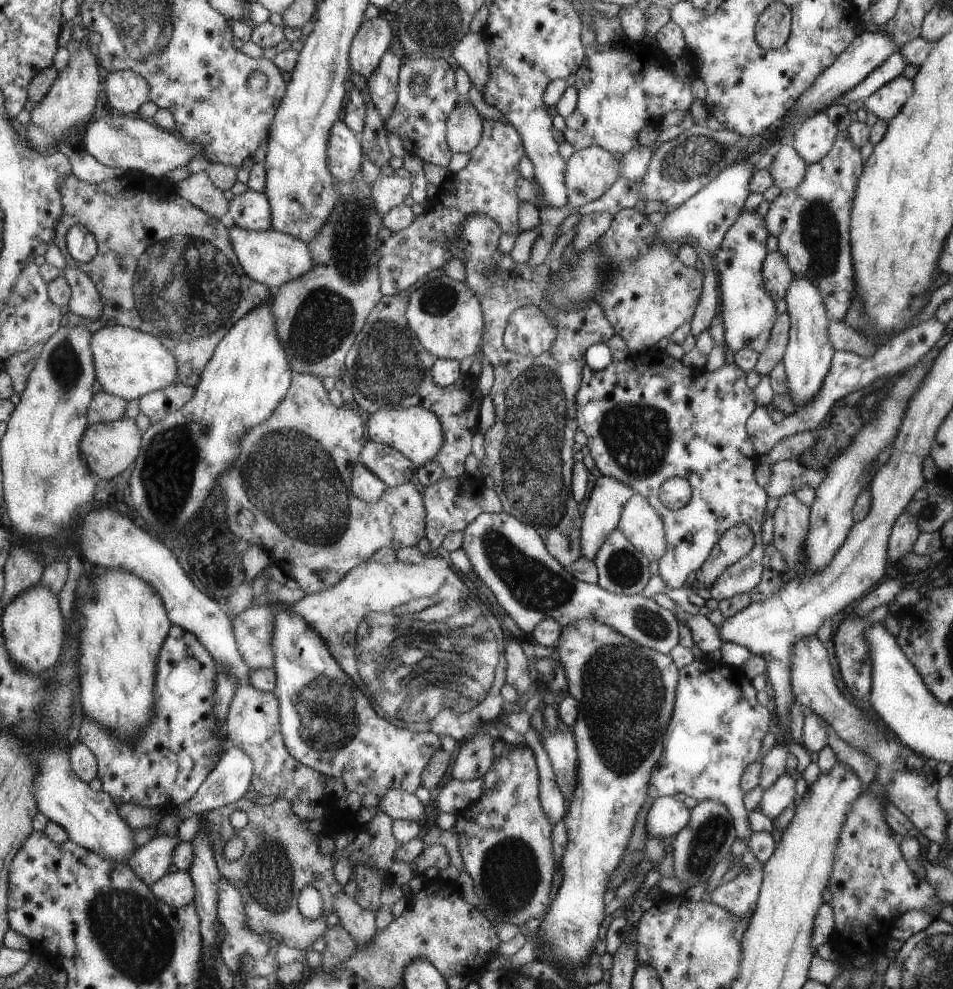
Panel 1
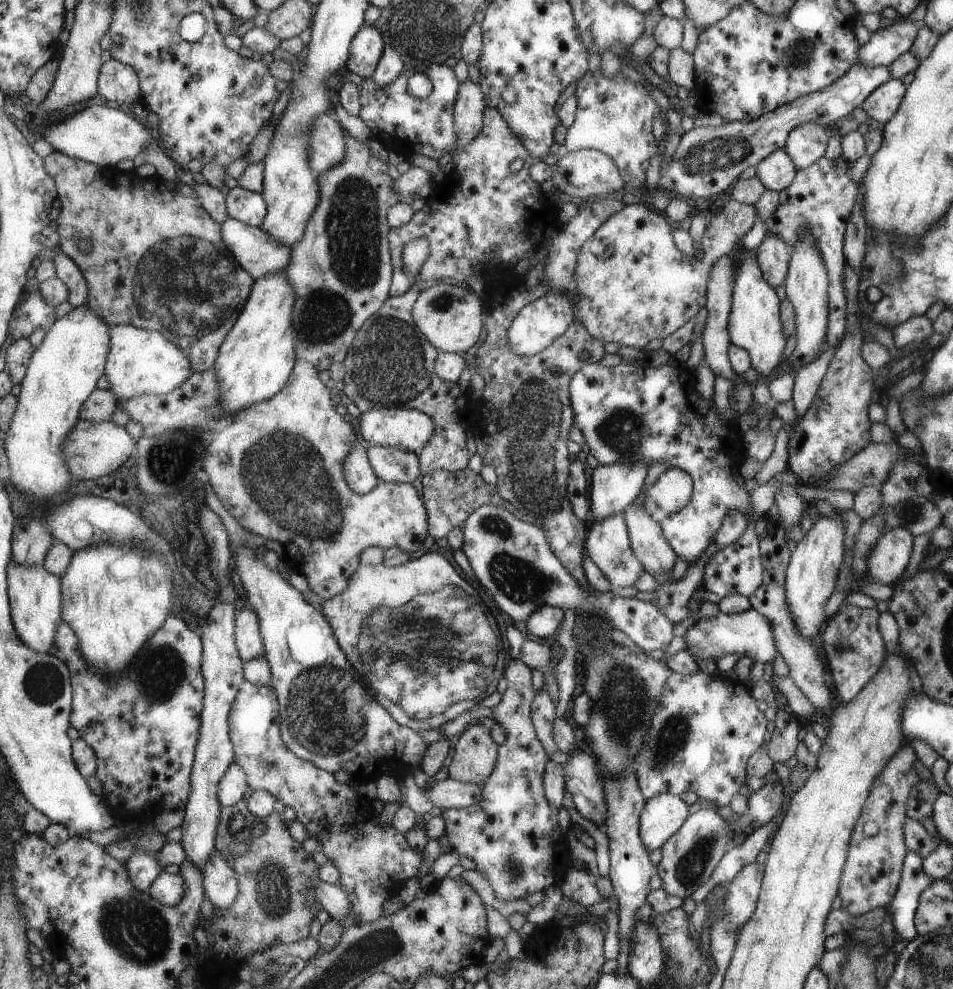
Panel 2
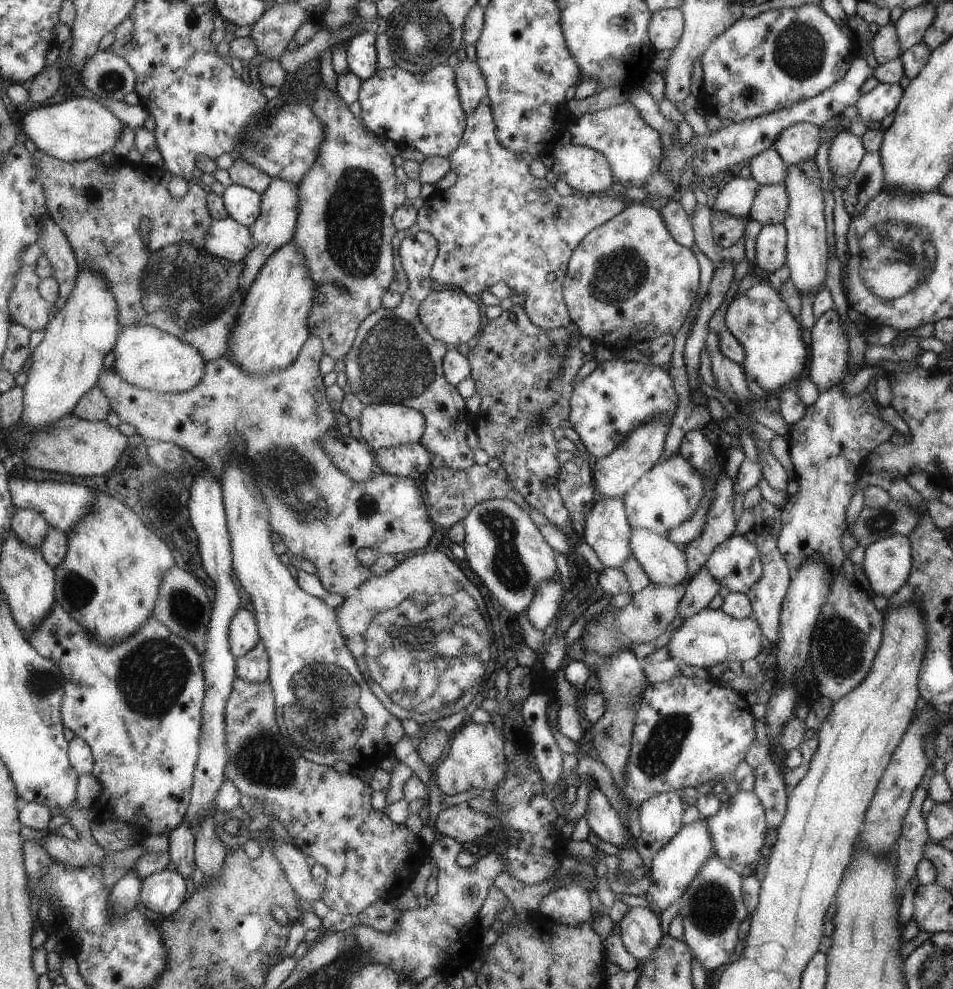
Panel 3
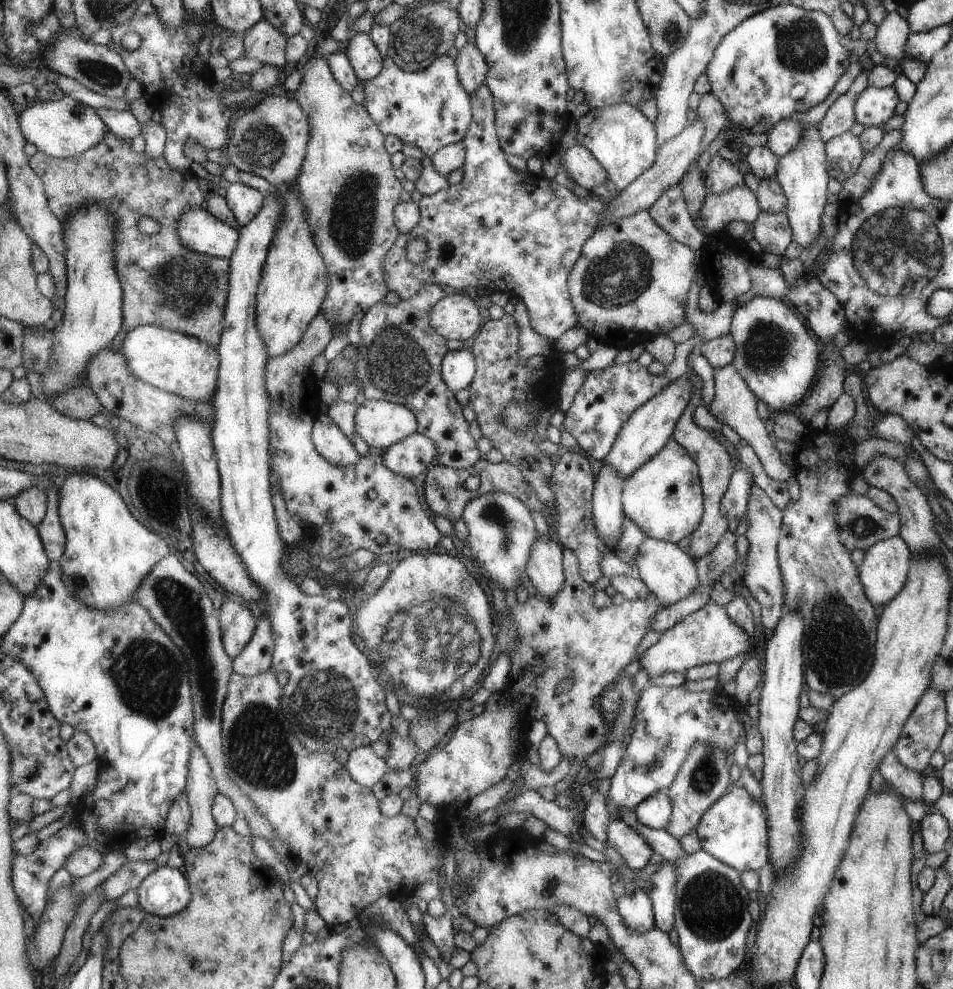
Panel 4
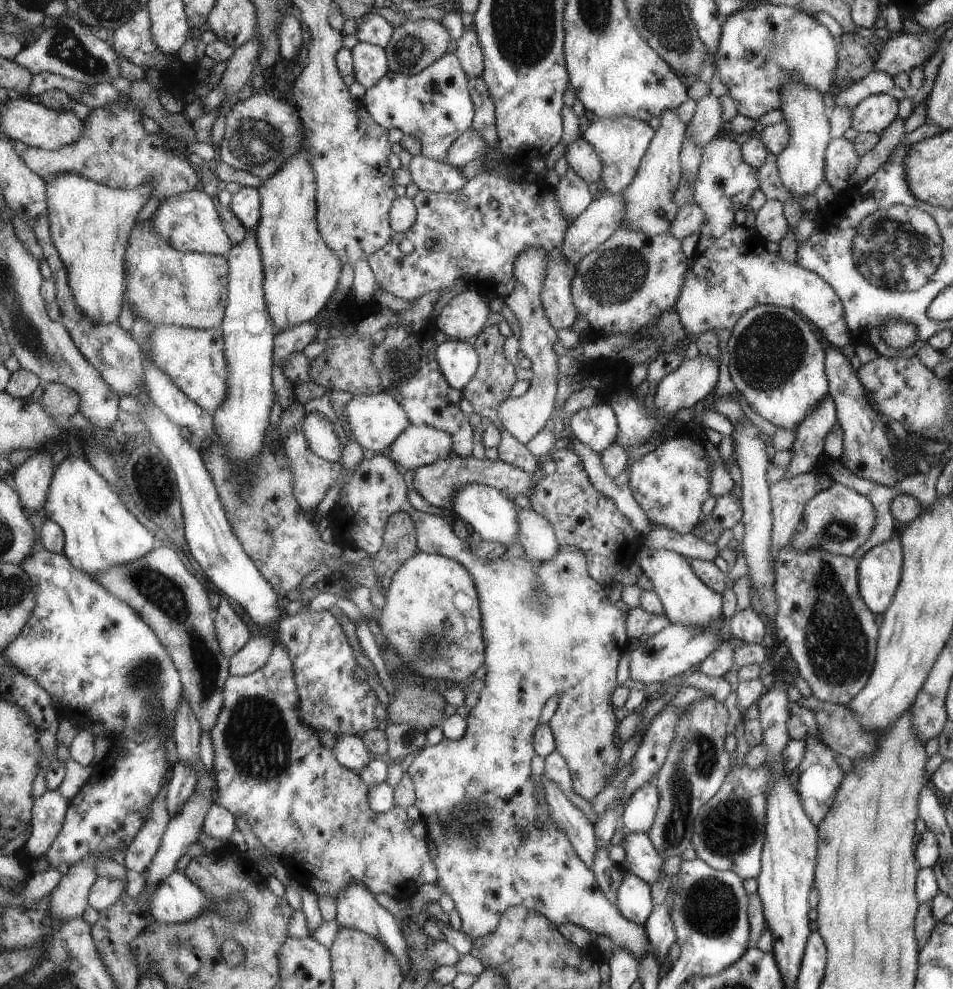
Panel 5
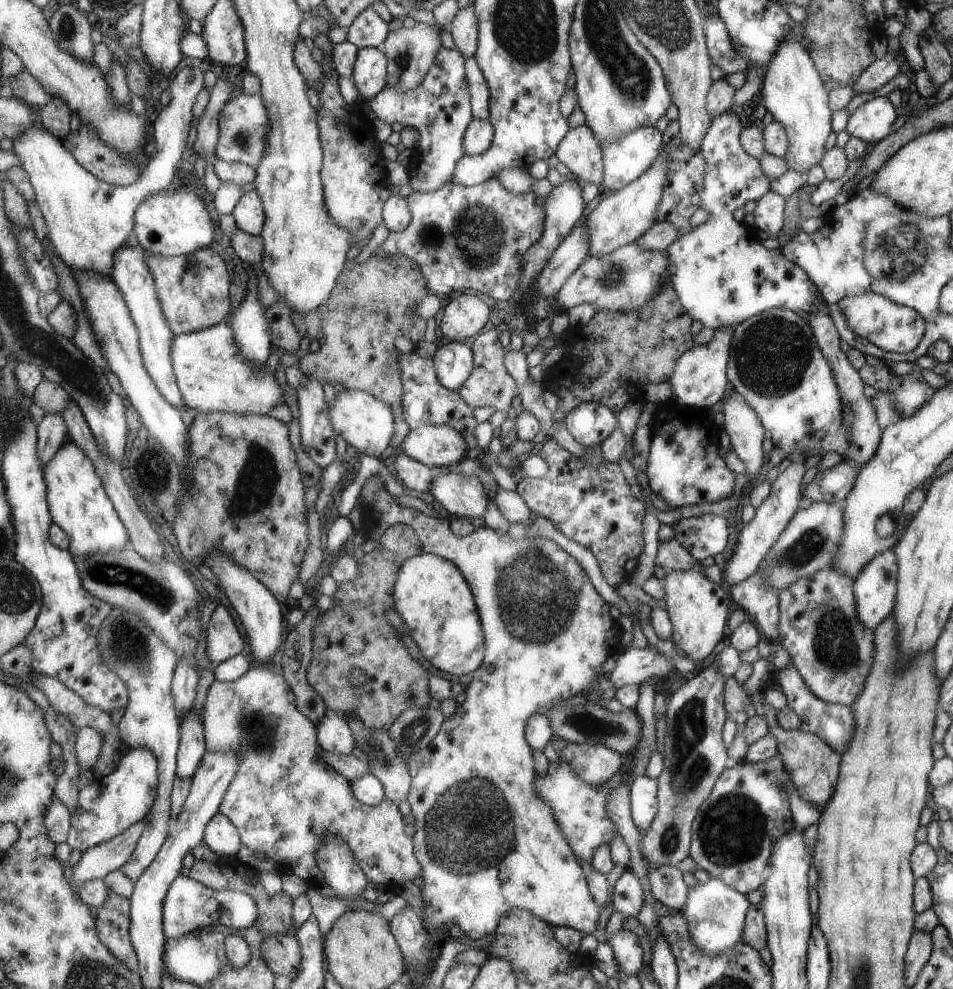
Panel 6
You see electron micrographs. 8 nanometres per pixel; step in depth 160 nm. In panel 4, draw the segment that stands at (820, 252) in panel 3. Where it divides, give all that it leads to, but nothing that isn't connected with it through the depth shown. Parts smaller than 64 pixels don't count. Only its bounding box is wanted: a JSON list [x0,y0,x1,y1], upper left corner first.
[774,124,829,252]

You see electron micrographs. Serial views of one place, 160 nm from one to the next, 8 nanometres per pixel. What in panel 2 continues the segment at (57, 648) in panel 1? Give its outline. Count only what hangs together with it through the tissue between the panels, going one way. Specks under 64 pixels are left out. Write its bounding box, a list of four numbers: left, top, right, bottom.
[8,561,63,653]

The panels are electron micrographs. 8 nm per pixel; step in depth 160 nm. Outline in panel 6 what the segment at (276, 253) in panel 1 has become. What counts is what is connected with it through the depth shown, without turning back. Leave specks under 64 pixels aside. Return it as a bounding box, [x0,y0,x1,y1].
[133,190,215,257]

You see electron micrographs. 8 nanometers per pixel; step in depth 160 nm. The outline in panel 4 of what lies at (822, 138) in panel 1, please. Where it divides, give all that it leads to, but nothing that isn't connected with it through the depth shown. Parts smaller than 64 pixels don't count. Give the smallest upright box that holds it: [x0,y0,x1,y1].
[766,119,805,158]

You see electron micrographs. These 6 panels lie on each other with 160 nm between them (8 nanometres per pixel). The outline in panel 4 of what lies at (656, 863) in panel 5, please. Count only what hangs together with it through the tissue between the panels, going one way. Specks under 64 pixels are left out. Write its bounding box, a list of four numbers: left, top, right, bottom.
[605,818,654,871]

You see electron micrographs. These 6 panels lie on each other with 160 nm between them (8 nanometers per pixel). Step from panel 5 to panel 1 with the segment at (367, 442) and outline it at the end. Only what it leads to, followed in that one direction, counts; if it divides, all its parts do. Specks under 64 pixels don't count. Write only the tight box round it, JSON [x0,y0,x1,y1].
[368,405,445,471]

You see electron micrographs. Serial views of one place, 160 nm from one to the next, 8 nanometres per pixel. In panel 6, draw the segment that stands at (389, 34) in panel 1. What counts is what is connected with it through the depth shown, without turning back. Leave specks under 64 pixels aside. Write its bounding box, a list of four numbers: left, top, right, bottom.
[352,49,389,103]

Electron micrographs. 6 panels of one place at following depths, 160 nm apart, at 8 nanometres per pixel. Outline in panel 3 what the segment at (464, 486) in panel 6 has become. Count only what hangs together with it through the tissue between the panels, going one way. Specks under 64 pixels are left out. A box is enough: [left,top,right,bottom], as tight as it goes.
[462,497,560,615]

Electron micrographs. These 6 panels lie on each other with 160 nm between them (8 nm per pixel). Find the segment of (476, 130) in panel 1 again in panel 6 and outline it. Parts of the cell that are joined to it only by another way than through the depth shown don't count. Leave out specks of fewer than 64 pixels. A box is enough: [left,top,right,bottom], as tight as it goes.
[450,2,480,58]

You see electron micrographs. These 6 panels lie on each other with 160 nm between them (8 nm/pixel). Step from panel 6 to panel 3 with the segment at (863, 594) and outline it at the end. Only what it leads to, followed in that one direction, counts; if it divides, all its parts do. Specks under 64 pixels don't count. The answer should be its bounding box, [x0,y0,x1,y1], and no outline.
[862,533,912,597]

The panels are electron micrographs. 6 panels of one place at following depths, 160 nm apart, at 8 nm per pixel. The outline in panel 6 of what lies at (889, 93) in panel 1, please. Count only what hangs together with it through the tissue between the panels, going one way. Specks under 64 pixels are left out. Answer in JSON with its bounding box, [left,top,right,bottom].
[844,95,897,143]

